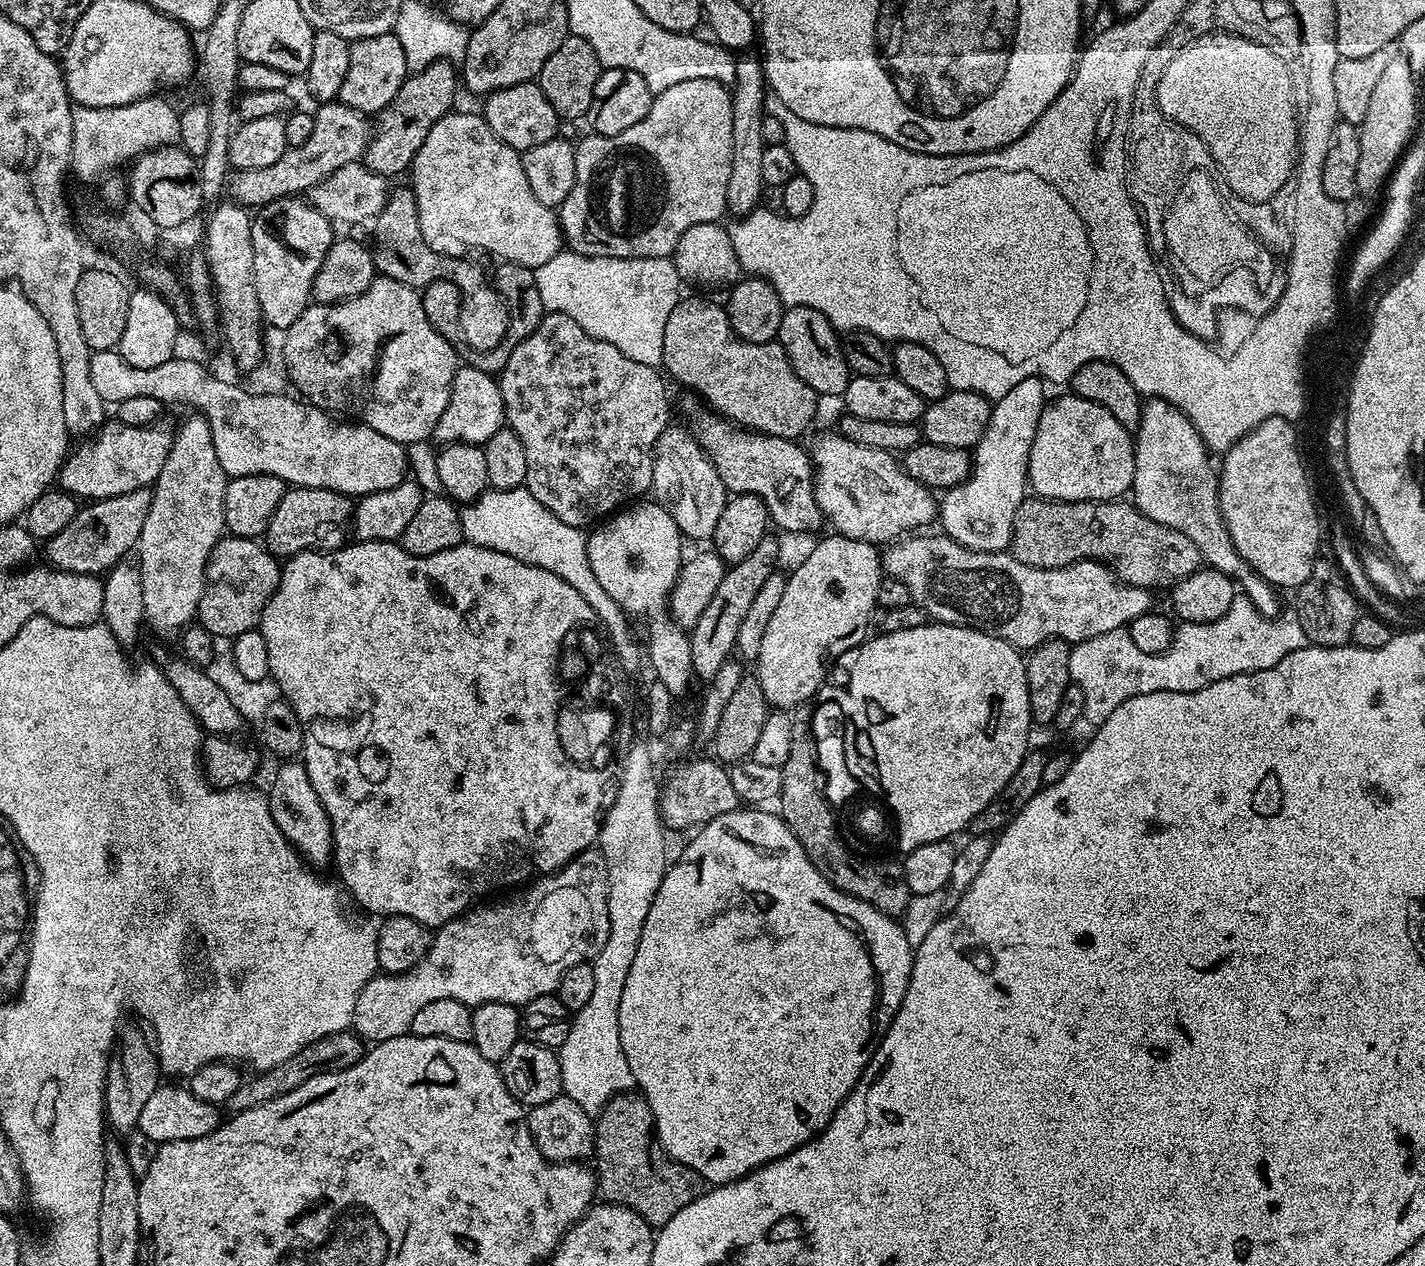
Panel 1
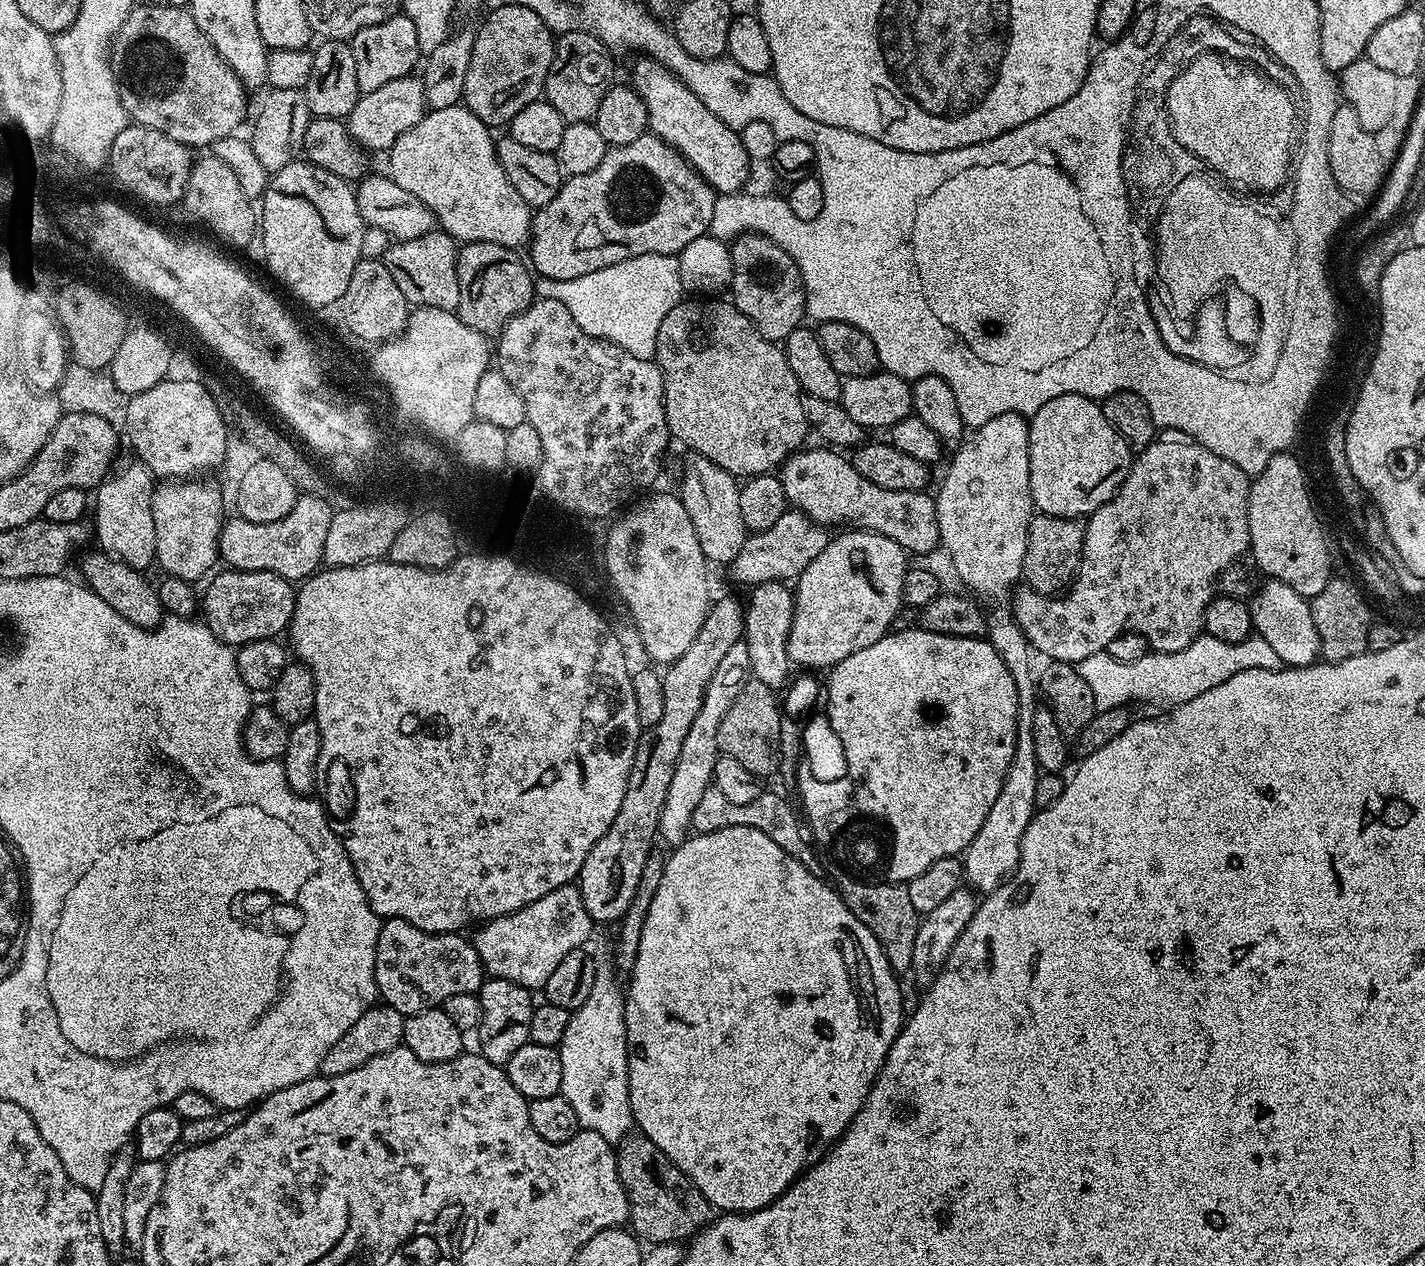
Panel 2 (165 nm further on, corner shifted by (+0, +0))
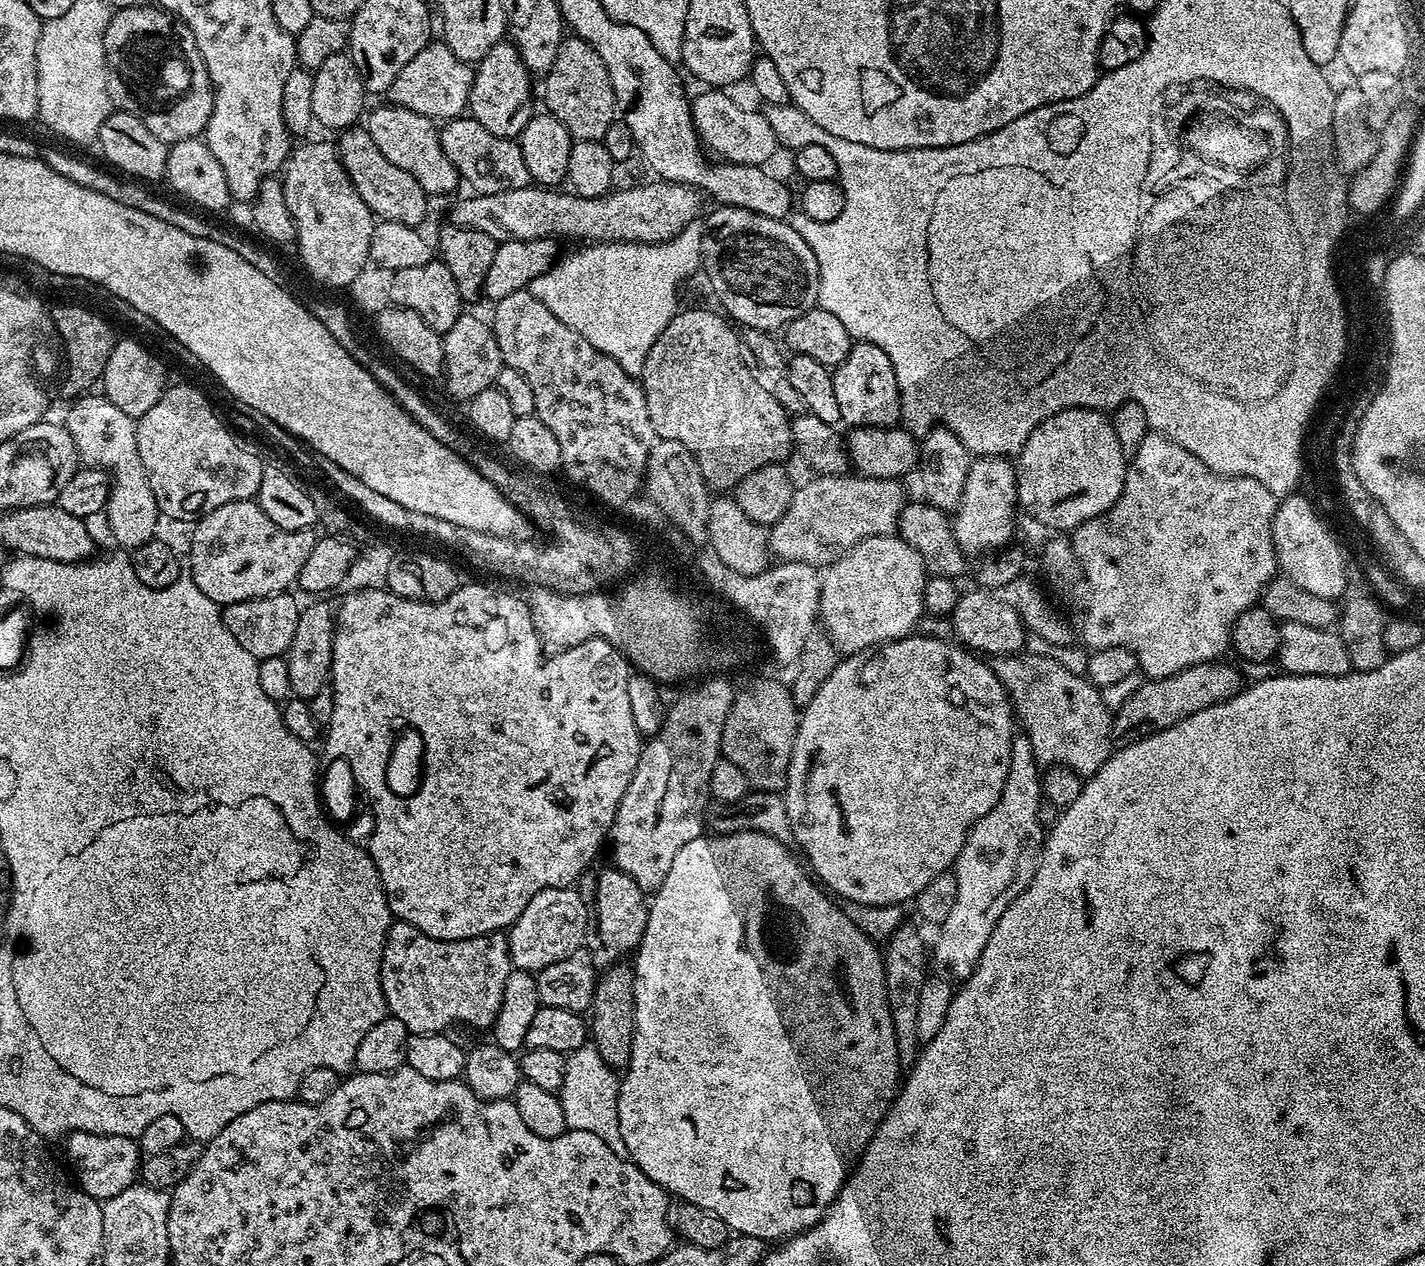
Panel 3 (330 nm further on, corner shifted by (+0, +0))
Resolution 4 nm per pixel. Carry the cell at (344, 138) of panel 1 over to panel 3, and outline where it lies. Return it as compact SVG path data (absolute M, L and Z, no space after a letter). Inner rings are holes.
M430 42L398 73L398 78L389 86L386 96L399 108L414 110L433 122L447 122L465 115L470 98L473 65L454 58L452 51L443 42Z

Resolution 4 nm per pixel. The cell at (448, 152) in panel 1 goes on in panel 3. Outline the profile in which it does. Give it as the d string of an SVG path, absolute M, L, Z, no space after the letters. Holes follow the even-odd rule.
M391 102L385 105L385 108L376 108L372 113L367 113L366 127L378 150L382 150L382 154L386 154L386 158L390 158L398 170L406 170L406 174L410 174L429 197L436 198L454 191L456 184L461 183L460 173L450 158L446 158L440 145L440 133L433 120L422 114L414 114L414 110L399 108Z

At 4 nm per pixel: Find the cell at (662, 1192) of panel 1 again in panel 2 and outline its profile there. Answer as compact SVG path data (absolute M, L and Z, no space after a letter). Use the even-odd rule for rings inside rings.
M642 1134L629 1135L620 1141L615 1154L620 1181L628 1199L628 1224L637 1240L648 1246L688 1242L713 1219L714 1209L708 1199L696 1189L692 1179L674 1161L666 1158L666 1154L662 1154L662 1150L650 1142L650 1138Z

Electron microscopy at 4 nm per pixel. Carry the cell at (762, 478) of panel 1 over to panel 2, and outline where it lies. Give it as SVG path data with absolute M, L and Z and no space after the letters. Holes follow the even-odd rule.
M828 446L816 447L820 448L805 447L801 451L793 452L778 469L782 490L786 494L789 505L795 511L804 516L809 516L816 524L825 526L844 524L840 526L851 525L856 530L877 532L886 538L890 538L890 542L898 542L898 546L908 554L912 554L912 552L932 552L935 548L938 548L940 531L938 530L936 501L927 491L882 490L882 486L874 486L874 482L862 478L862 474L858 474L858 470L853 466L847 455L841 454Z

